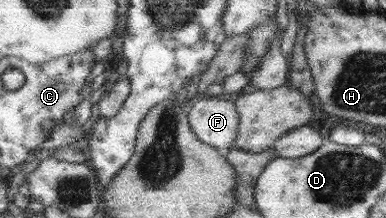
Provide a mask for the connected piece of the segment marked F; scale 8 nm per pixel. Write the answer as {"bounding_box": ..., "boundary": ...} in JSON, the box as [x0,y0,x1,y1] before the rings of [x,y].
{"bounding_box":[188,97,240,149],"boundary":[[[234,97],[199,99],[188,112],[192,129],[202,141],[215,148],[232,149],[240,130],[240,112]]]}

